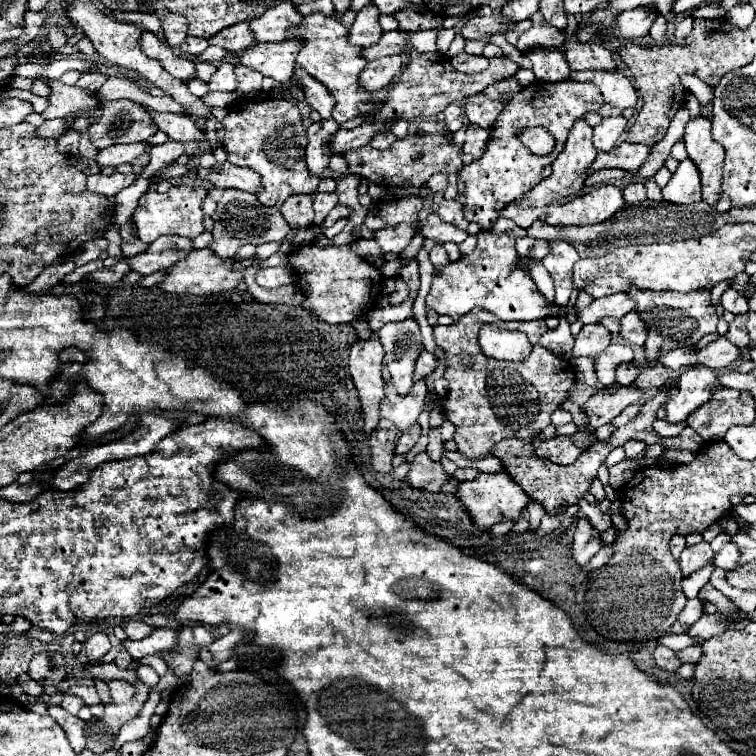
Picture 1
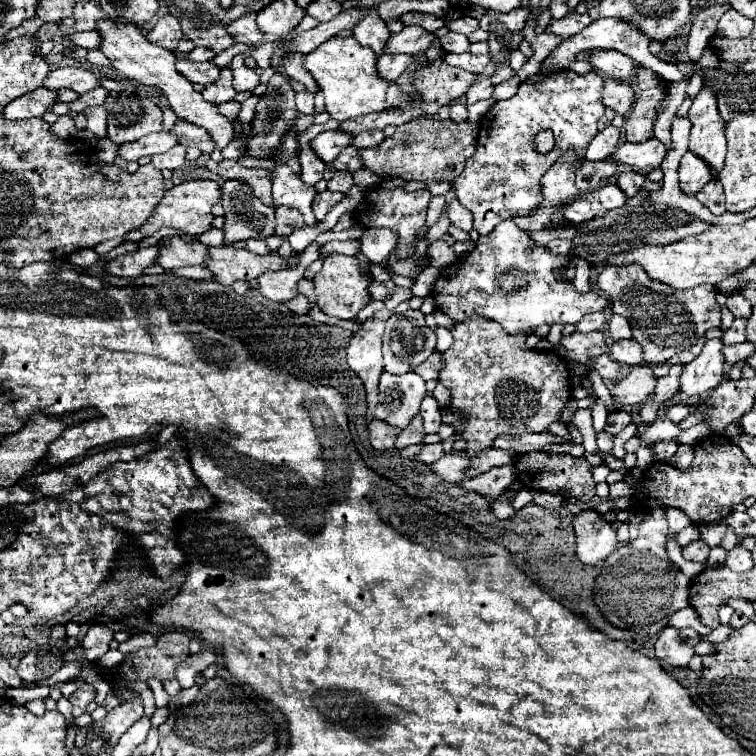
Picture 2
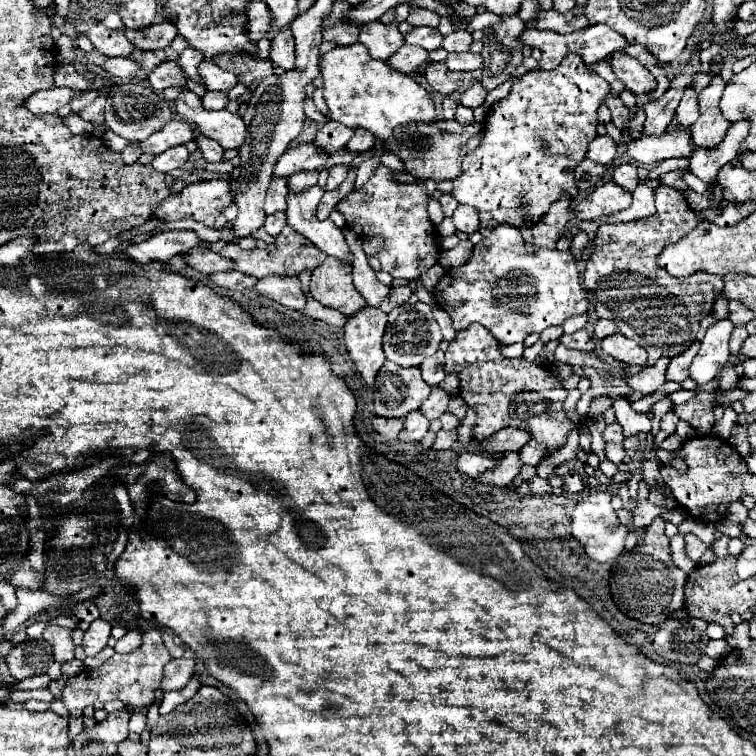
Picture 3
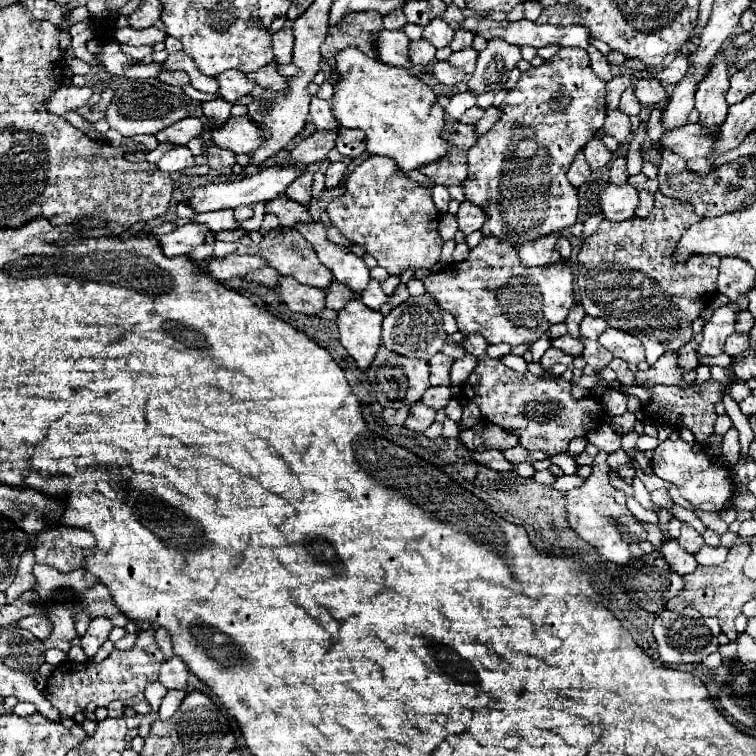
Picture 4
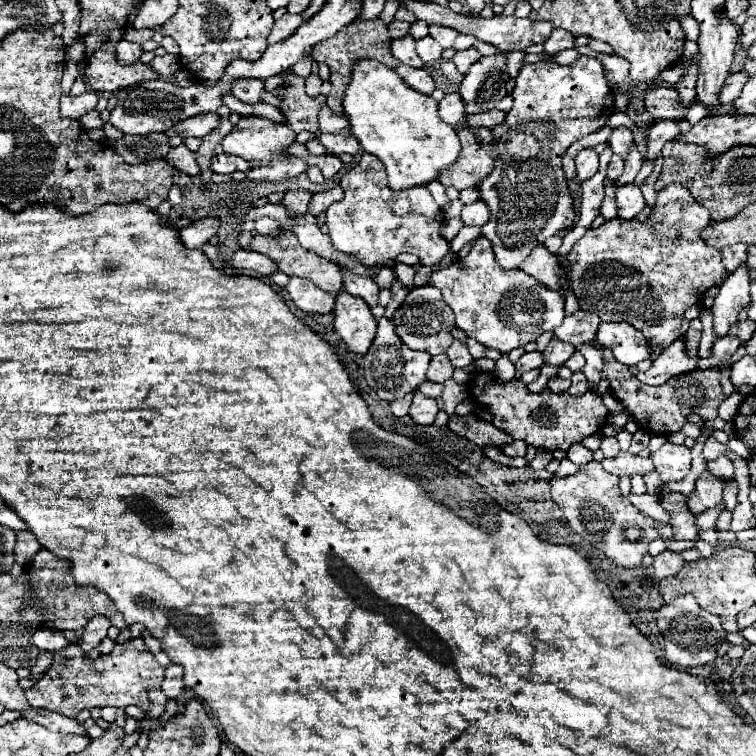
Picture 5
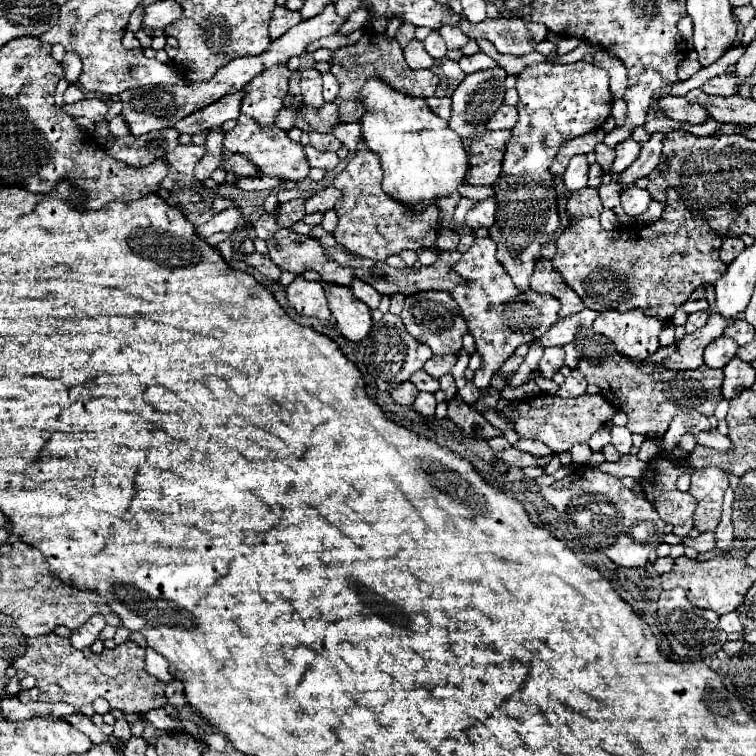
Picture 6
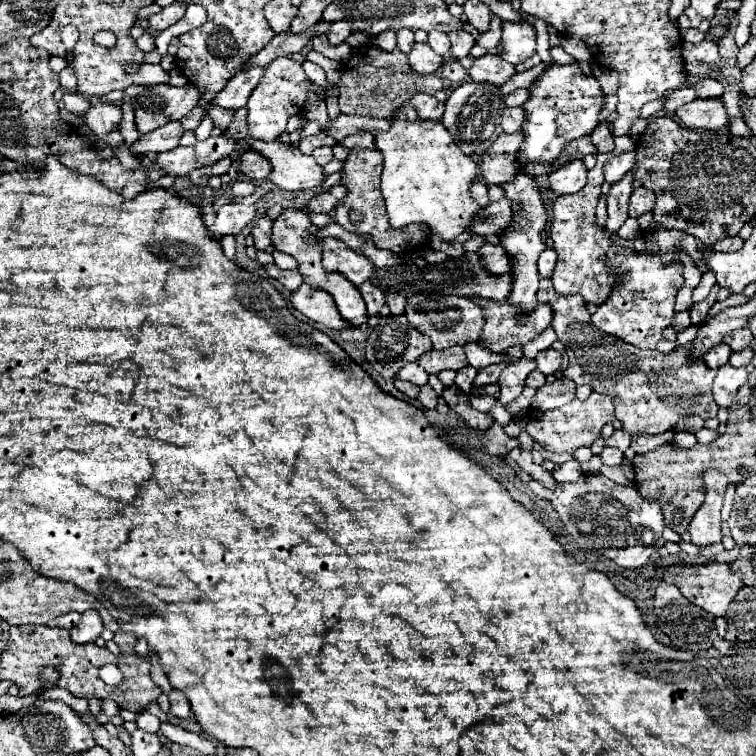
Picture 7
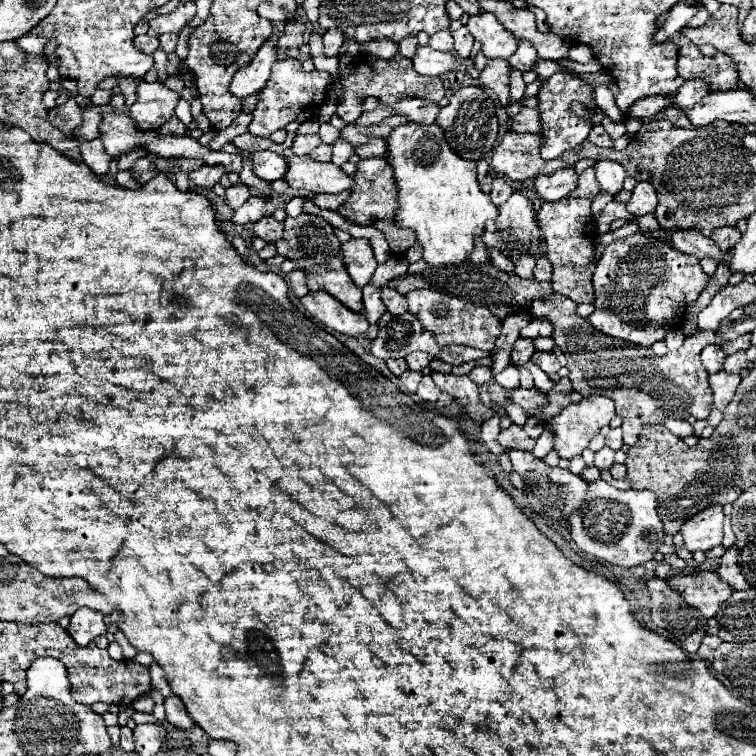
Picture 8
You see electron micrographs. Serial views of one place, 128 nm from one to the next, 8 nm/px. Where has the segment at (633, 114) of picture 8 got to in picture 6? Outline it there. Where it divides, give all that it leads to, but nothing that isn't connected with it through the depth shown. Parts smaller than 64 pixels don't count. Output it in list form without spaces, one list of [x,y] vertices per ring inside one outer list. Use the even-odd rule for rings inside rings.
[[[700,88],[690,90],[686,94],[688,102],[696,102],[710,112],[710,116],[718,122],[734,122],[734,96],[706,96]]]

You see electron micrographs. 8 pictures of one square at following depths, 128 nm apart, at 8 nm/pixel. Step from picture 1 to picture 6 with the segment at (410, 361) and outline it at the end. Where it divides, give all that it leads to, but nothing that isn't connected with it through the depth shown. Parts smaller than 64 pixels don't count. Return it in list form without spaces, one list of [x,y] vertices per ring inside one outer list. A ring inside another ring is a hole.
[[[418,292],[412,296],[406,296],[404,310],[400,314],[406,330],[422,344],[430,346],[434,354],[450,354],[460,352],[462,338],[468,332],[468,324],[464,322],[464,316],[460,314],[460,308],[456,306],[456,300],[448,292]]]

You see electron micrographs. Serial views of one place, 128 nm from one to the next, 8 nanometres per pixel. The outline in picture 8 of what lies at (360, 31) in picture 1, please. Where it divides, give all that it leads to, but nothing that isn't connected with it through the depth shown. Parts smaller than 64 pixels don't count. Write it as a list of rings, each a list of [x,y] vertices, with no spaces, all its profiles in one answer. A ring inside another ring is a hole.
[[[418,46],[416,58],[412,58],[414,68],[422,76],[442,76],[456,68],[456,56],[452,52],[438,52],[430,46]]]

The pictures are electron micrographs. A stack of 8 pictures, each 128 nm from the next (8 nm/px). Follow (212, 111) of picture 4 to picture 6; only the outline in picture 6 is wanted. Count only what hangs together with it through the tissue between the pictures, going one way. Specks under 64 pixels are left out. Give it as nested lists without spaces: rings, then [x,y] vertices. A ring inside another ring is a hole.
[[[210,130],[208,132],[208,142],[214,142],[214,148],[216,150],[214,154],[206,154],[198,164],[196,164],[196,170],[194,170],[194,178],[196,180],[206,180],[210,178],[210,174],[220,166],[220,162],[224,162],[224,148],[222,148],[222,136],[216,136],[216,134],[224,134],[220,130]]]

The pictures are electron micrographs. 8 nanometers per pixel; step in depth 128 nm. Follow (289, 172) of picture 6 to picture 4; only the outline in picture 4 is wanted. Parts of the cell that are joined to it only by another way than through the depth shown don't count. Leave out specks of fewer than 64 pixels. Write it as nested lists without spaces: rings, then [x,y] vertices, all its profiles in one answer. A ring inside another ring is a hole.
[[[242,116],[230,118],[224,126],[214,128],[212,138],[216,146],[232,150],[234,154],[252,154],[256,146],[264,144],[264,138],[268,138],[268,130],[260,128],[260,124],[254,124],[248,116]]]

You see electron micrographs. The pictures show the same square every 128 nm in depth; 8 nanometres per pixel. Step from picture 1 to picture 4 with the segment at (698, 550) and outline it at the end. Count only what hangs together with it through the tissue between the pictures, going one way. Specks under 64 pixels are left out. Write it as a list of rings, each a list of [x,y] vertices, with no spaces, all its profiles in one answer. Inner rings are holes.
[[[682,522],[682,532],[680,532],[680,538],[678,538],[678,544],[684,550],[688,550],[690,554],[694,554],[694,552],[698,552],[704,546],[704,540],[702,540],[702,536],[690,524]]]

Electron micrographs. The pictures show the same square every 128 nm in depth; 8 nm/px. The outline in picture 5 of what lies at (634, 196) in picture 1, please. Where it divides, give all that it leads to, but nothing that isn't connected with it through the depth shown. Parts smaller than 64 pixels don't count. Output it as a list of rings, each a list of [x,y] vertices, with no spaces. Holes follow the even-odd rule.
[[[612,154],[612,160],[608,164],[608,178],[616,180],[622,174],[622,166],[624,166],[624,160],[618,154]]]

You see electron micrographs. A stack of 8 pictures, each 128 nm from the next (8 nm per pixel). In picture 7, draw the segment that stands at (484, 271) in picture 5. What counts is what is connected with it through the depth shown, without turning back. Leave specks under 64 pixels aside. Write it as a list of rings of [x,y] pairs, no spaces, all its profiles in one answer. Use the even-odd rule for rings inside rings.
[[[484,244],[478,254],[484,258],[484,268],[490,270],[492,274],[502,274],[510,268],[506,252],[502,246],[492,246],[492,244]],[[484,298],[472,300],[486,308],[486,324],[482,330],[482,340],[488,344],[488,350],[498,354],[506,352],[508,346],[530,342],[544,328],[548,328],[552,320],[552,308],[546,304],[544,306],[540,304],[532,314],[526,316],[508,316],[508,308],[512,308],[508,302],[498,304]]]

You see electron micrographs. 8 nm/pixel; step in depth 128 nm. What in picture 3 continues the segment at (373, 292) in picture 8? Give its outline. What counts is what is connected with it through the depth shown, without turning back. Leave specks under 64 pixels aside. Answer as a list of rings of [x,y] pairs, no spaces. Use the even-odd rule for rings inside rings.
[[[313,186],[310,190],[304,190],[300,194],[288,194],[288,224],[306,236],[318,250],[328,254],[330,258],[336,258],[344,264],[352,264],[354,256],[344,240],[344,234],[340,228],[334,226],[332,220],[318,220],[316,218],[316,206],[324,194],[324,188]]]

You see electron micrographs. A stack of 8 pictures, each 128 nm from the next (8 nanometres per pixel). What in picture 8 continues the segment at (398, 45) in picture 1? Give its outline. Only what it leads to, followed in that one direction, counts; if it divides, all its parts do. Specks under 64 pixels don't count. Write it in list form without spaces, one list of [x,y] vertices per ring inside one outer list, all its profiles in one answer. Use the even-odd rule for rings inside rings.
[[[462,26],[462,28],[458,28],[452,36],[454,36],[454,50],[458,52],[458,56],[468,58],[470,52],[472,52],[472,44],[474,44],[474,38],[472,38],[472,34],[468,32],[468,28]]]

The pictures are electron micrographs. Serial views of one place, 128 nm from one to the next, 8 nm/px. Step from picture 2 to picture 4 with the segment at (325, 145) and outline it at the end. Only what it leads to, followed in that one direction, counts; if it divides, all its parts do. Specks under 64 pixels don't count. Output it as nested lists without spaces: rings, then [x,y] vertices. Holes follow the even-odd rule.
[[[270,166],[270,168],[262,168],[258,174],[248,176],[244,180],[224,182],[224,184],[206,184],[206,186],[200,186],[194,190],[194,194],[190,198],[190,206],[196,212],[210,212],[210,210],[222,210],[222,208],[236,208],[242,204],[256,204],[262,200],[274,200],[300,174],[302,172],[296,170],[294,166]]]

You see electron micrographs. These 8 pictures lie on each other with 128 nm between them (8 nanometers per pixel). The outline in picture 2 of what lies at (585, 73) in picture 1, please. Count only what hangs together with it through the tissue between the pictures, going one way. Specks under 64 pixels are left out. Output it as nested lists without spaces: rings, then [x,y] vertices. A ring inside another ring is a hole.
[[[606,80],[604,82],[604,106],[612,108],[616,114],[626,116],[634,104],[634,90],[626,82]]]

